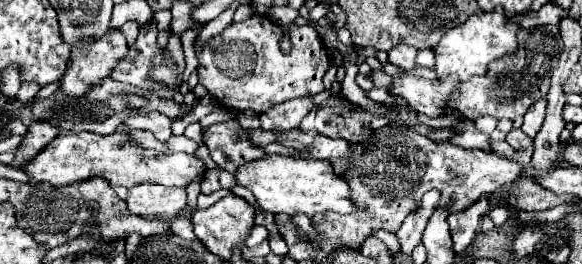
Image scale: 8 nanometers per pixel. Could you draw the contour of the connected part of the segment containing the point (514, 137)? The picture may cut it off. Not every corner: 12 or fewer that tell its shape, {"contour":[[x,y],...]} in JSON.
{"contour":[[519,129],[507,133],[507,143],[513,149],[529,147],[529,139]]}

